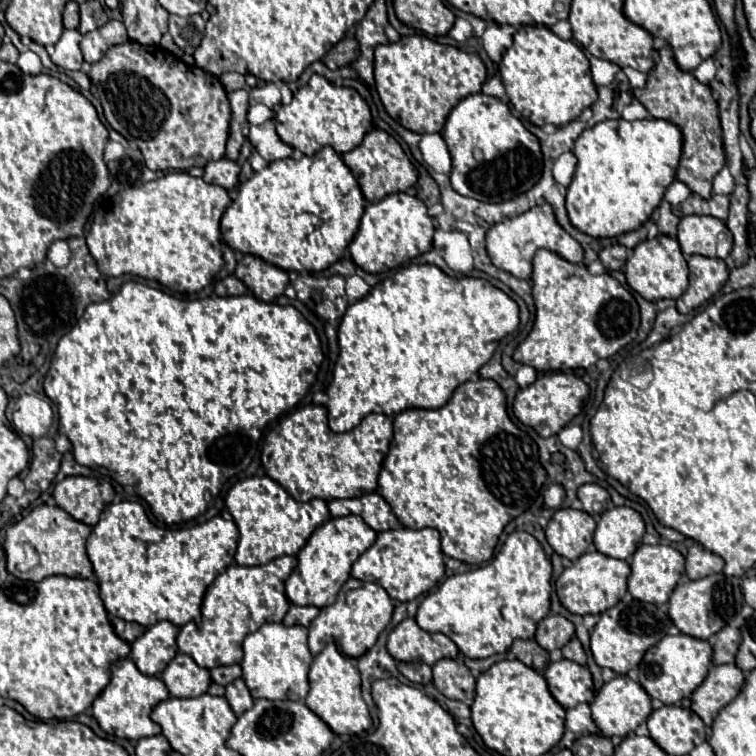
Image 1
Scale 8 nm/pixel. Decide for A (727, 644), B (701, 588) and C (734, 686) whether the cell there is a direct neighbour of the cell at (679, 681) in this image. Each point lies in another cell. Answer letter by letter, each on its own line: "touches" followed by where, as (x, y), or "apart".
A: touches (711, 653)
B: touches (692, 636)
C: touches (701, 681)

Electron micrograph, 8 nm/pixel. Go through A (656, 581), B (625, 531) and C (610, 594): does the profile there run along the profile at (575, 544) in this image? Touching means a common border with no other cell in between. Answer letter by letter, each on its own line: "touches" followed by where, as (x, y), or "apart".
A: apart
B: touches (594, 532)
C: touches (583, 554)

